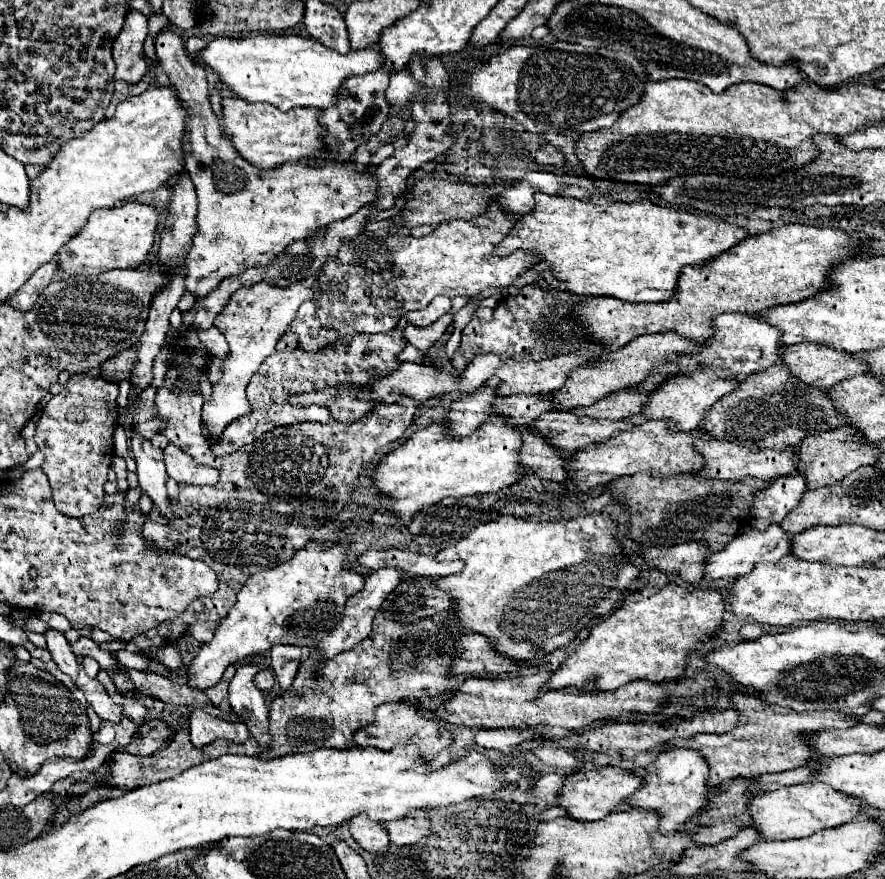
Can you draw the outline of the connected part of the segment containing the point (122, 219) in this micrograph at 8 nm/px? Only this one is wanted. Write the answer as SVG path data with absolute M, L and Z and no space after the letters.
M124 203L122 207L92 211L84 229L60 249L60 271L66 275L98 275L112 269L136 269L146 261L154 245L158 215L154 207L142 203Z

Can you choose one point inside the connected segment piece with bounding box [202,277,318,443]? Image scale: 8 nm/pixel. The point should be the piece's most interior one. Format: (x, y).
(256, 317)

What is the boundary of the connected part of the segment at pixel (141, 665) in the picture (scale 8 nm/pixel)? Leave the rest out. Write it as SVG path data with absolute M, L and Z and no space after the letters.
M116 651L112 653L116 657L116 665L120 667L126 667L126 669L148 669L148 671L154 671L154 673L160 673L160 675L168 675L166 673L166 667L160 665L160 663L154 663L150 661L146 655L140 655L140 653L132 653L132 651Z

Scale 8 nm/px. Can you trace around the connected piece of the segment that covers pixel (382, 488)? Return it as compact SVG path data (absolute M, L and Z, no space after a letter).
M490 417L464 439L446 437L444 431L444 423L432 423L416 431L406 443L386 453L372 473L376 491L394 501L388 505L388 511L396 513L398 525L402 525L402 517L414 517L444 497L496 493L514 485L522 475L522 467L518 465L522 435L516 427L502 423L498 417Z

